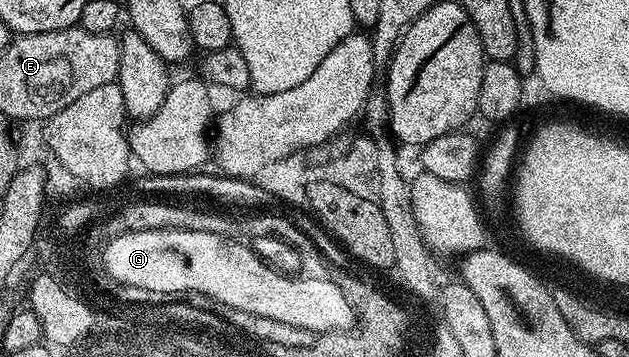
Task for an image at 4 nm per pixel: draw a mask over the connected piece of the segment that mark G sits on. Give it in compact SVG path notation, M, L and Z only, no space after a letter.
M152 229L136 231L135 233L119 233L117 237L111 237L106 241L100 261L105 265L105 276L114 280L118 285L131 285L132 287L144 287L148 291L164 292L168 294L201 294L204 298L210 298L213 302L226 306L227 310L233 311L238 315L254 315L267 316L271 323L279 321L282 325L291 325L294 329L304 329L309 333L337 333L346 331L355 324L356 314L354 312L354 304L344 295L344 291L338 286L337 280L324 277L325 275L307 275L308 277L285 277L282 273L277 273L274 269L269 269L252 250L246 245L241 245L238 239L231 239L229 236L220 234L210 234L208 231L188 230L188 229Z

